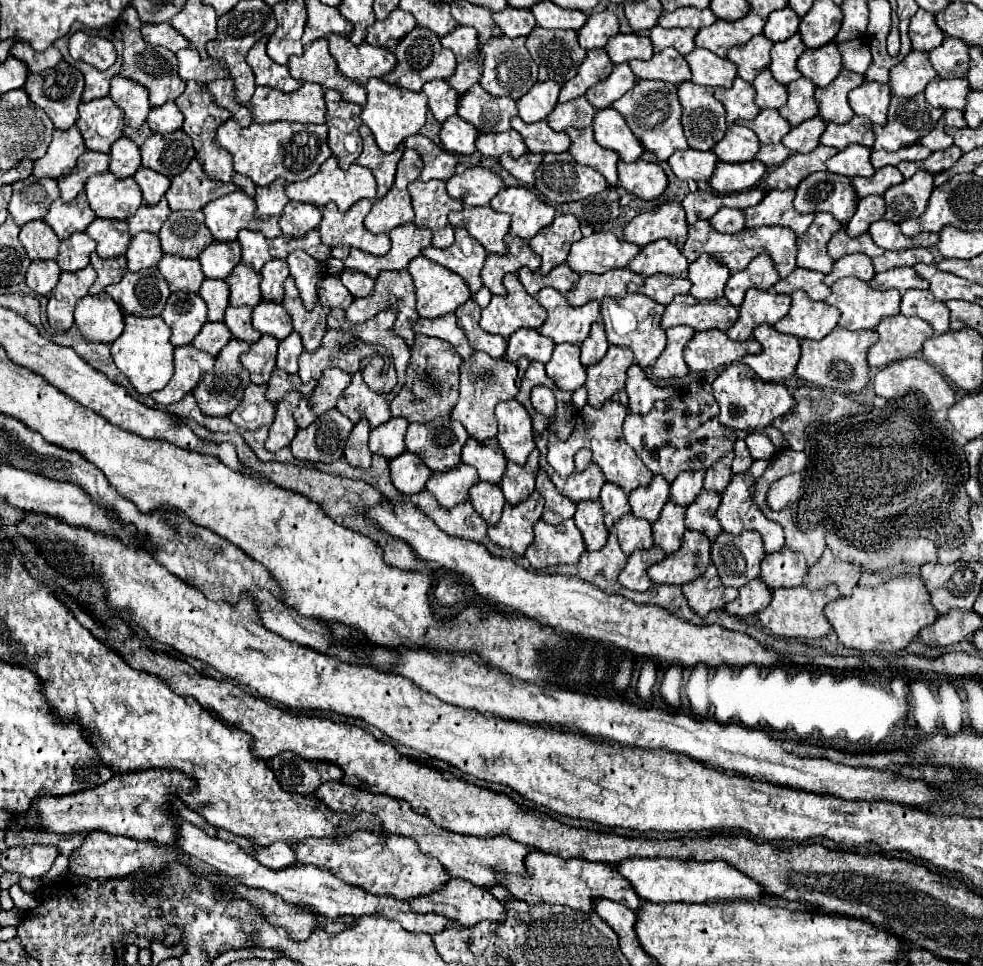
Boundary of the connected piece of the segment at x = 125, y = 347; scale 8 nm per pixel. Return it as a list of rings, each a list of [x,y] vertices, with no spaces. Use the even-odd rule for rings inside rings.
[[[127,314],[123,334],[111,344],[111,356],[115,366],[129,378],[133,388],[139,394],[151,394],[153,390],[161,390],[173,376],[173,346],[169,344],[171,330],[163,322],[161,316],[141,318]]]

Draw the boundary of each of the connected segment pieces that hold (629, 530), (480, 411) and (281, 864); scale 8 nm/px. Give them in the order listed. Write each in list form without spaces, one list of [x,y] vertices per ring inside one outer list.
[[[631,512],[627,516],[621,516],[615,522],[617,528],[617,536],[619,536],[619,544],[621,550],[631,556],[635,550],[649,550],[653,546],[651,540],[651,524],[647,520],[641,520],[637,516],[633,516]]]
[[[475,352],[469,360],[465,360],[459,368],[461,382],[459,382],[459,400],[451,412],[453,420],[459,420],[471,438],[475,440],[489,440],[497,434],[497,420],[495,420],[495,406],[501,400],[515,398],[521,386],[521,376],[529,366],[529,358],[521,358],[517,362],[507,362],[503,358],[491,358],[485,352]]]
[[[249,840],[253,844],[253,852],[257,856],[257,860],[261,864],[265,864],[267,868],[279,870],[279,868],[287,868],[291,864],[295,864],[295,854],[289,848],[289,844],[269,844],[269,848],[261,848],[259,844],[255,844],[255,840]]]

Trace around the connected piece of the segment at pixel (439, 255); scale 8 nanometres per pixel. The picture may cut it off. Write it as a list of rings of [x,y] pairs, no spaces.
[[[455,228],[455,242],[453,242],[453,246],[445,248],[445,250],[429,246],[421,254],[427,256],[429,260],[449,268],[451,272],[459,274],[465,280],[465,284],[469,286],[471,294],[475,294],[483,286],[479,272],[481,272],[481,266],[483,266],[483,260],[487,256],[487,252],[463,228]]]

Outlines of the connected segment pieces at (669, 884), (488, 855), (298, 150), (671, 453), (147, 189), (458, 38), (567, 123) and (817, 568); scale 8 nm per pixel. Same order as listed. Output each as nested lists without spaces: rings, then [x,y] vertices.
[[[629,858],[617,870],[625,876],[641,900],[649,902],[723,902],[723,900],[759,900],[763,896],[761,884],[731,868],[727,862],[697,862],[675,858]]]
[[[341,780],[321,784],[321,788],[317,788],[317,798],[323,800],[333,810],[343,810],[343,812],[347,812],[347,810],[353,810],[353,812],[365,810],[369,814],[379,814],[379,822],[385,828],[385,832],[413,838],[417,842],[417,846],[421,848],[421,852],[435,856],[441,862],[441,866],[445,868],[445,872],[449,872],[449,876],[463,878],[463,880],[467,880],[475,886],[487,888],[487,886],[497,884],[497,880],[493,876],[493,870],[501,870],[501,872],[507,872],[507,874],[525,874],[523,858],[531,852],[531,848],[525,848],[523,844],[517,844],[517,842],[509,840],[507,836],[475,838],[475,836],[455,834],[455,832],[449,832],[445,828],[437,828],[437,824],[433,824],[433,820],[413,812],[413,808],[405,800],[399,800],[399,798],[393,798],[393,796],[387,796],[387,794],[365,792],[363,788],[347,786]]]
[[[233,118],[221,124],[215,136],[215,144],[233,156],[233,168],[237,174],[253,180],[255,186],[267,186],[275,178],[285,178],[287,182],[299,182],[313,176],[319,166],[331,156],[327,146],[327,126],[325,124],[301,124],[301,122],[271,122],[271,124],[251,124],[241,128]]]
[[[695,380],[685,388],[677,388],[673,396],[659,400],[649,414],[629,414],[623,424],[623,438],[653,474],[661,474],[667,482],[673,482],[679,472],[705,472],[717,460],[721,460],[721,456],[735,450],[735,444],[729,444],[717,414],[719,404],[713,398],[711,384],[705,380]]]
[[[141,166],[141,168],[135,172],[133,178],[135,178],[135,182],[139,184],[139,188],[141,188],[141,192],[143,192],[143,200],[145,200],[149,206],[157,204],[157,202],[161,200],[161,196],[167,192],[169,184],[171,184],[171,180],[169,180],[167,176],[159,174],[159,172],[155,172],[155,170],[149,170],[149,168],[145,168],[145,166]]]
[[[457,26],[453,32],[441,38],[441,44],[453,50],[457,58],[457,70],[447,82],[453,90],[465,94],[473,84],[479,82],[483,68],[483,54],[477,44],[477,32],[469,26]]]
[[[585,96],[569,100],[565,104],[557,104],[553,114],[549,114],[547,124],[555,130],[567,130],[567,128],[587,128],[593,124],[595,108],[587,102]]]
[[[827,548],[823,552],[823,556],[819,558],[819,562],[813,564],[813,568],[807,570],[805,586],[811,592],[815,592],[815,590],[821,590],[821,588],[827,588],[829,584],[837,584],[841,596],[849,596],[859,578],[861,578],[861,568],[859,566],[839,560]]]

